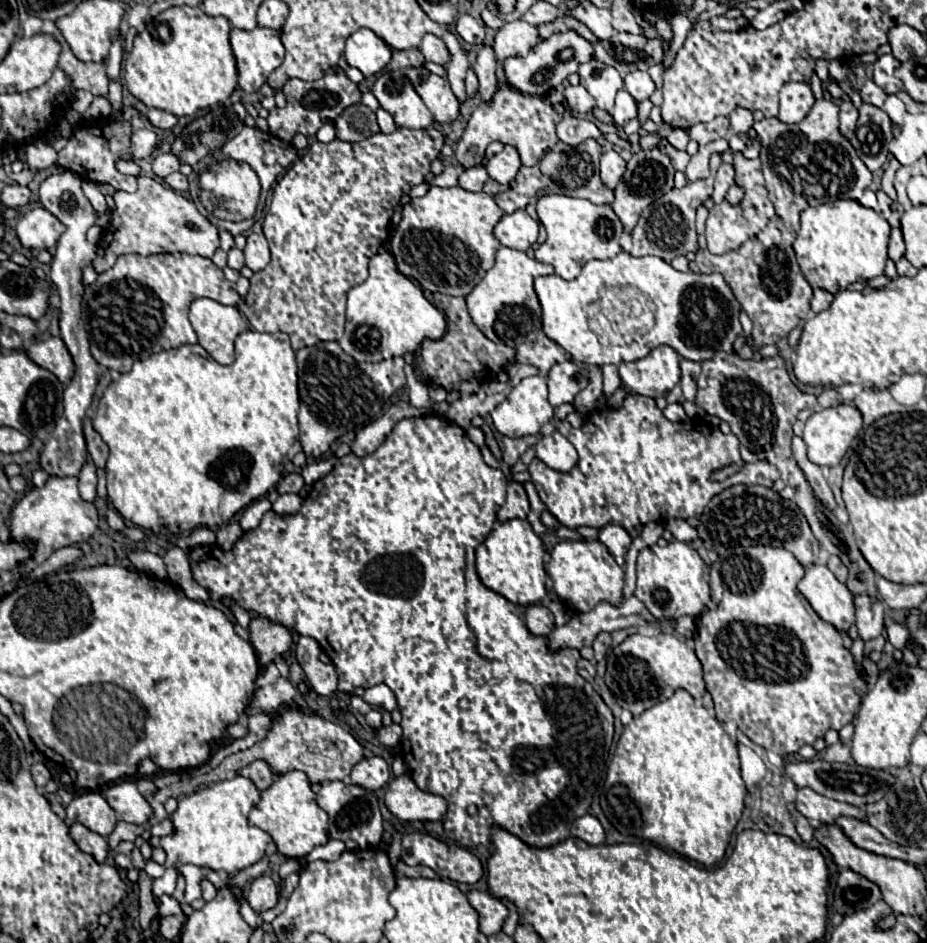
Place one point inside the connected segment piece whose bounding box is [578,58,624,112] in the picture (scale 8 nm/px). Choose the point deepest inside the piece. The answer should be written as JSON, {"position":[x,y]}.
{"position":[602,81]}

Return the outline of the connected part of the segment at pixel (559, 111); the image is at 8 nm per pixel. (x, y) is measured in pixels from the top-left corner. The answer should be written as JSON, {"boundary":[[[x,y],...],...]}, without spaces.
{"boundary":[[[498,88],[498,92],[486,104],[478,106],[472,112],[464,128],[464,134],[456,144],[456,160],[464,168],[478,168],[482,166],[488,144],[498,140],[518,150],[522,166],[534,166],[558,142],[554,128],[562,120],[562,116],[564,116],[562,104],[546,104],[536,96],[524,96],[512,88]]]}

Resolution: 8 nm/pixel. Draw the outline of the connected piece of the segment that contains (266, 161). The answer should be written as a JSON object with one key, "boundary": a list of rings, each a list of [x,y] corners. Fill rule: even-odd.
{"boundary":[[[248,126],[238,136],[234,136],[230,142],[226,142],[221,152],[238,162],[248,162],[248,166],[260,178],[264,200],[266,200],[266,194],[272,182],[298,156],[292,144],[280,142],[280,138],[274,138],[268,132],[260,132],[258,128],[248,128]],[[266,152],[274,152],[274,154],[266,154]]]}

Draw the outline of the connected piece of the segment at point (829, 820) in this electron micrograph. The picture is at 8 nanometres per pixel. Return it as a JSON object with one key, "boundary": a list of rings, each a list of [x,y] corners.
{"boundary":[[[798,788],[798,798],[796,798],[796,808],[808,818],[816,820],[820,824],[834,824],[836,818],[848,816],[848,818],[860,818],[866,822],[866,812],[864,808],[858,806],[848,806],[848,802],[836,802],[832,798],[826,798],[822,794],[816,794],[810,788]]]}

